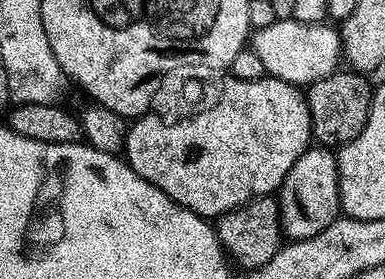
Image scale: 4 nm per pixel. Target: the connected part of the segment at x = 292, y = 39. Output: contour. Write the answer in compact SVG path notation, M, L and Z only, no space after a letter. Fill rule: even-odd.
M276 19L273 25L265 25L265 29L255 31L249 39L250 50L261 57L261 65L265 65L267 75L273 79L280 79L286 83L296 85L310 85L321 77L332 75L341 63L341 44L339 32L334 26L318 23L317 25L305 25L298 23L296 19Z

